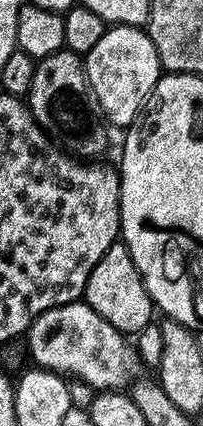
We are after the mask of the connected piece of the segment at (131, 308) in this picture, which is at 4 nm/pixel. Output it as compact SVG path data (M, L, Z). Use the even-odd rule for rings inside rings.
M122 242L111 244L109 250L101 254L101 262L93 266L93 274L89 274L85 302L93 310L97 310L97 314L101 314L101 318L105 318L109 326L124 334L138 334L146 324L152 323L151 295L145 290L145 282Z

